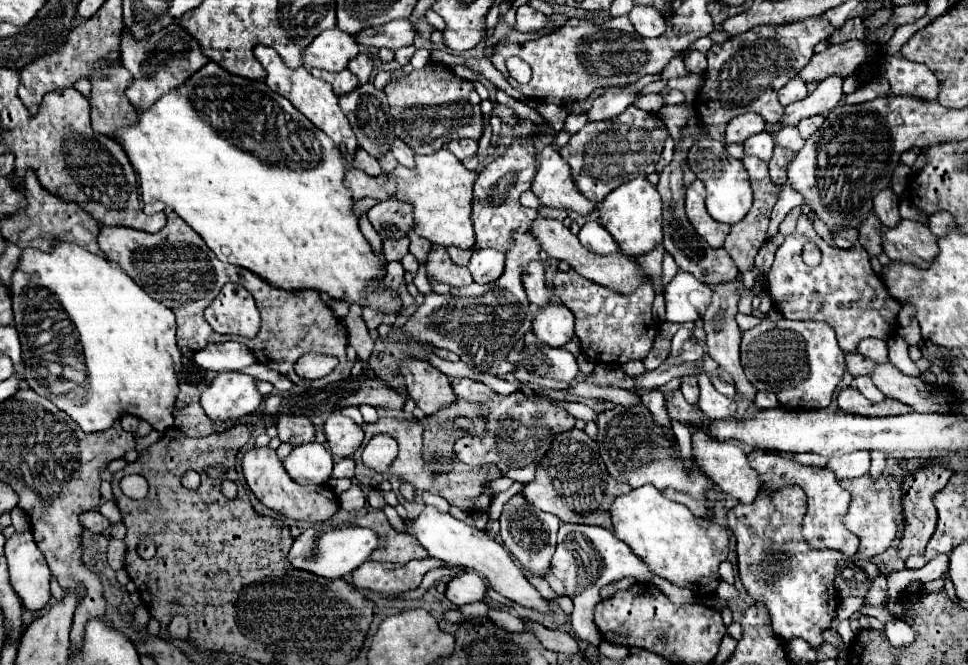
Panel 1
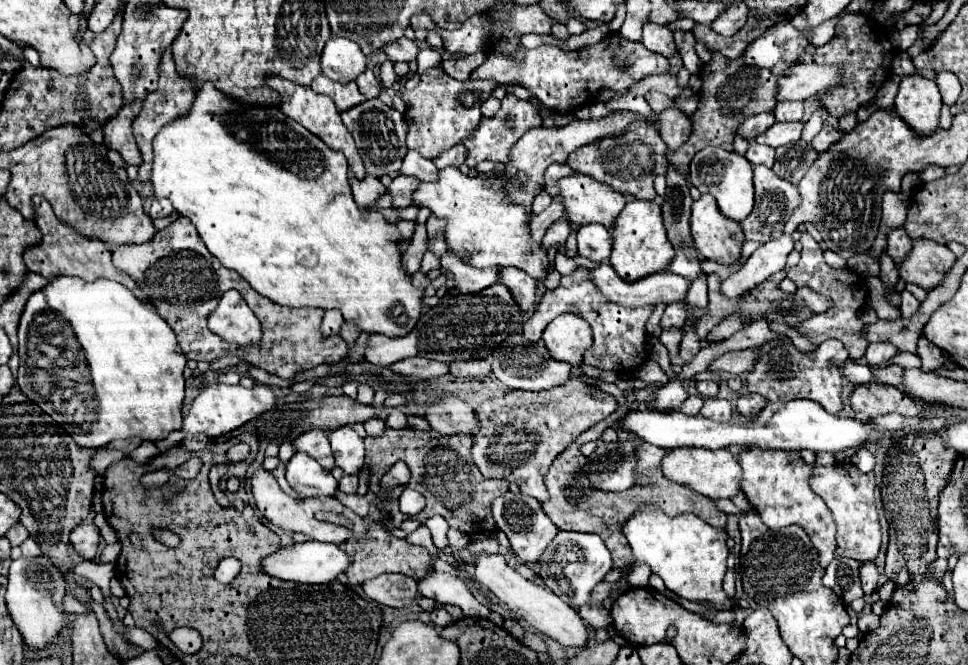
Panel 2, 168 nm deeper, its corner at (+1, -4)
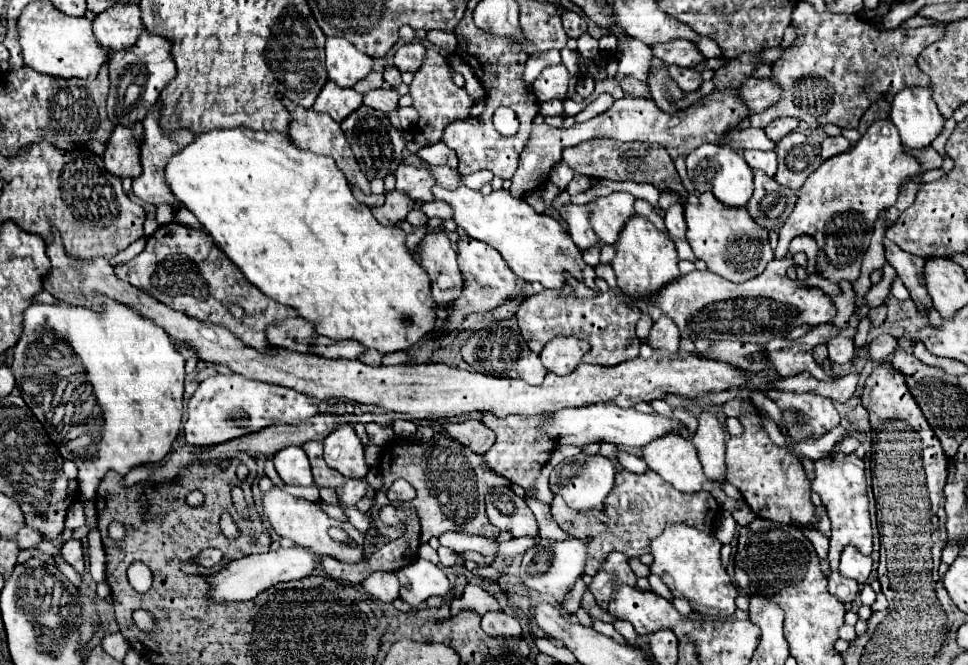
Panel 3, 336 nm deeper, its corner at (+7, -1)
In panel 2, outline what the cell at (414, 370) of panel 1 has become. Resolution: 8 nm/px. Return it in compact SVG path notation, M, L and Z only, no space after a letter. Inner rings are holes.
M443 395L435 403L425 405L425 419L429 421L431 429L441 435L455 435L455 433L473 435L477 429L473 405L453 395Z

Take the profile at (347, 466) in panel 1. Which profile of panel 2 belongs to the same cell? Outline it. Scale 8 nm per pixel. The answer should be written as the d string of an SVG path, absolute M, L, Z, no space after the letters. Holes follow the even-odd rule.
M343 475L339 479L339 491L345 491L345 493L355 493L357 491L357 475Z

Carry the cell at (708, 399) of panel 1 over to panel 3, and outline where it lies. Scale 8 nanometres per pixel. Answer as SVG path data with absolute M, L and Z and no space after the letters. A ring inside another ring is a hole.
M701 412L697 434L691 440L699 452L705 476L713 482L725 482L725 430L717 416Z

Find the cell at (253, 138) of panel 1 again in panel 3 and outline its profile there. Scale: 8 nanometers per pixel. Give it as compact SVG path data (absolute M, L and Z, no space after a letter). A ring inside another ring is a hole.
M215 128L207 134L195 136L195 140L187 148L183 148L179 154L175 154L169 160L169 166L165 170L165 180L171 186L173 194L183 202L187 210L191 210L199 218L199 222L211 234L213 242L219 244L219 248L229 256L229 260L233 260L233 264L245 274L245 278L269 298L295 308L297 314L307 322L319 324L321 336L327 336L331 340L357 340L365 348L375 348L379 354L391 354L415 346L427 334L433 332L437 314L435 314L435 300L431 296L429 276L423 272L423 268L415 262L413 254L407 250L405 232L399 226L381 226L371 214L371 210L355 200L345 180L345 174L337 170L333 158L317 156L317 154L313 156L307 150L297 150L293 142L285 138L281 132L253 132L249 128L233 128L233 130Z

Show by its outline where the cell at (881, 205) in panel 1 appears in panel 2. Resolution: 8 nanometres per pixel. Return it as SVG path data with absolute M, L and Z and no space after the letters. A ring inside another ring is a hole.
M895 227L895 229L891 229L889 235L887 235L887 253L895 259L895 263L899 263L899 261L909 253L911 243L913 243L913 241L911 241L909 235L905 233L905 229L903 229L903 227Z

